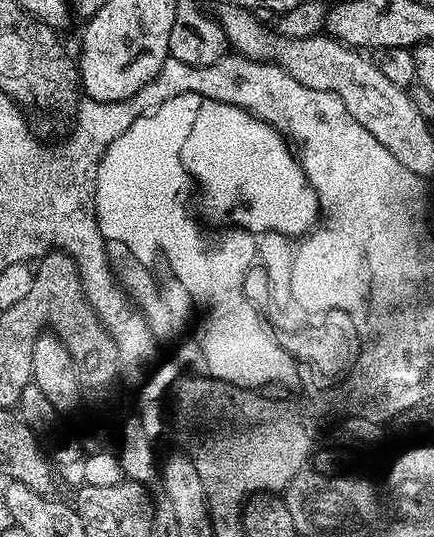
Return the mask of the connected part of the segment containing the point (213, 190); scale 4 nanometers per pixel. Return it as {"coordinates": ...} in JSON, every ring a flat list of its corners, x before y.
{"coordinates":[[203,99,200,110,196,114,196,122,192,124,192,134,188,136,188,142,184,142,182,147,182,164,186,171,189,172,191,181,195,185,202,187,202,212,201,215,211,220,214,226,233,226,243,228,245,232,255,234,263,234,266,232,275,232,289,238,302,238,306,236,312,228,319,223,320,207,319,198,316,190,312,190,312,186,308,182,308,178,304,174,304,170,298,165,297,155,292,151,291,145,285,136,278,132,269,124,260,118,256,118,251,112,243,110,241,104,225,104,222,100]]}

